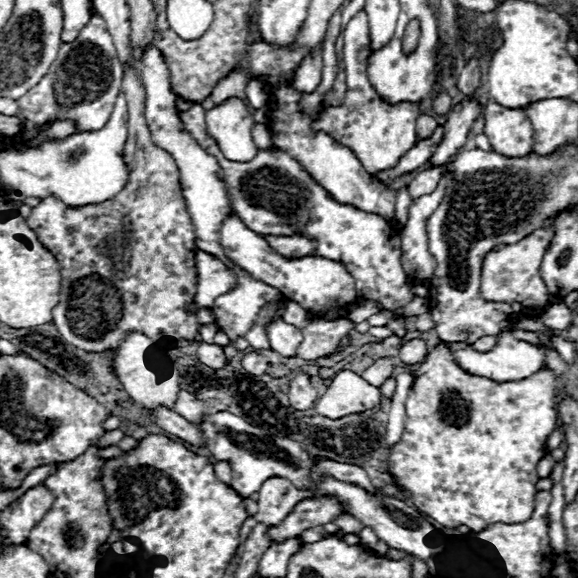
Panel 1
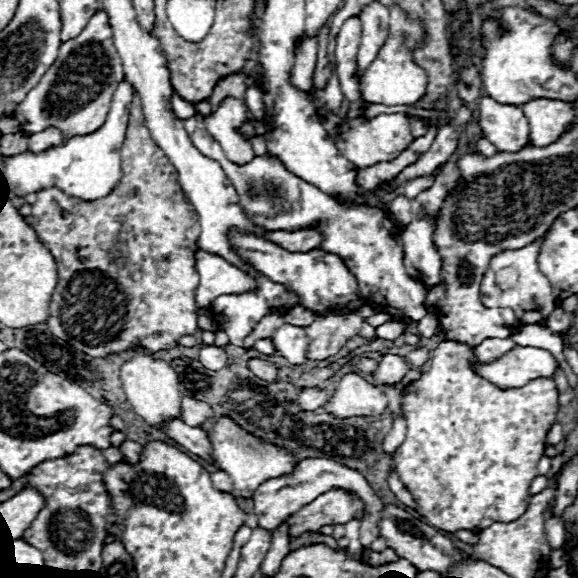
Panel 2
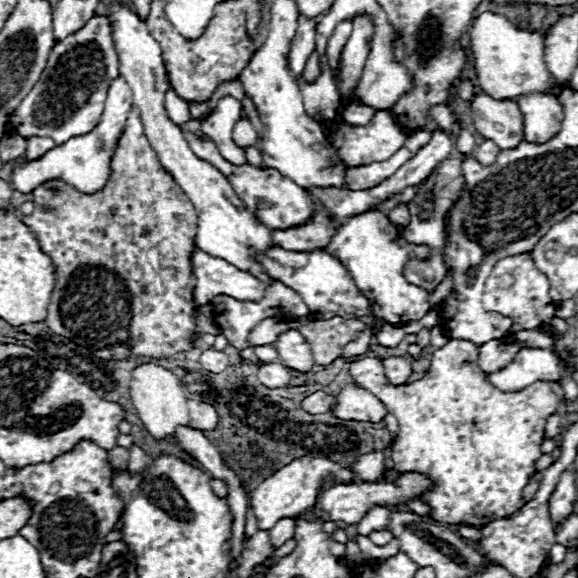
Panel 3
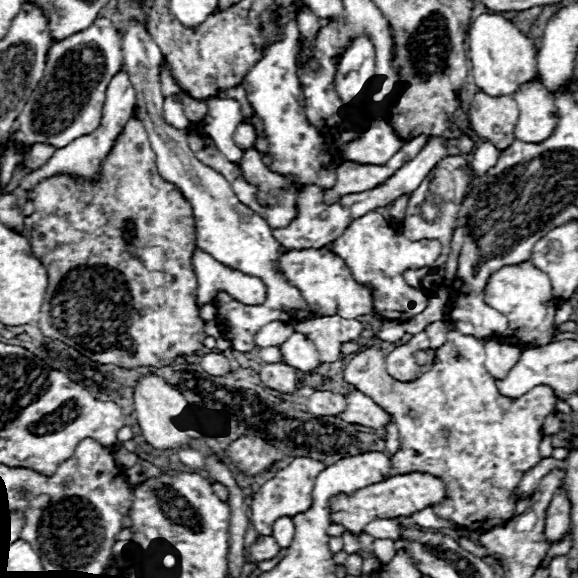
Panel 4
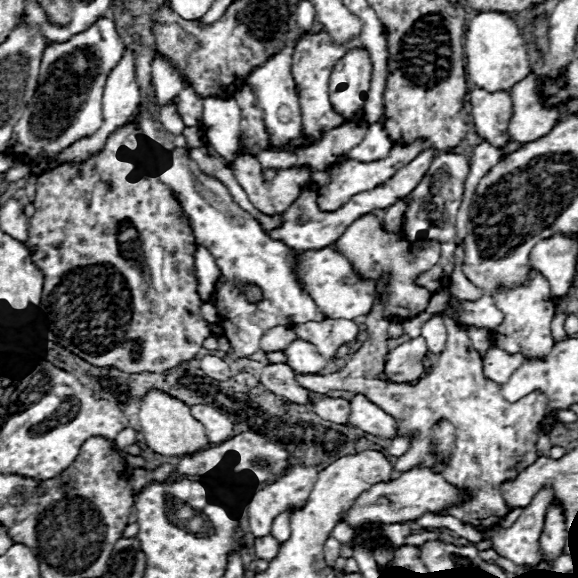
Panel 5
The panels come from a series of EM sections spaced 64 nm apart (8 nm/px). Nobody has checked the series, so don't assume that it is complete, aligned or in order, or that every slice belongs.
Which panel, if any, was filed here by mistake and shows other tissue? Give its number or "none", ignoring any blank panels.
none

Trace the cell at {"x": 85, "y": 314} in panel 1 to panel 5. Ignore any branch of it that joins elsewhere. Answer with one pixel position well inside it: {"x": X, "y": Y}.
{"x": 117, "y": 253}

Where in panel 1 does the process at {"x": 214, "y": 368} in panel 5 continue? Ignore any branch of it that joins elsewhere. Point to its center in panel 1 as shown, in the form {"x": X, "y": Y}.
{"x": 213, "y": 356}

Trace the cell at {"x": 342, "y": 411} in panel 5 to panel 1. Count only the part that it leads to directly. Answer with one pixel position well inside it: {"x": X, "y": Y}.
{"x": 303, "y": 396}

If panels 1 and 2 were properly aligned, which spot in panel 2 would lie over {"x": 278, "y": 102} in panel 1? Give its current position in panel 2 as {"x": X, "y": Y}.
{"x": 275, "y": 105}

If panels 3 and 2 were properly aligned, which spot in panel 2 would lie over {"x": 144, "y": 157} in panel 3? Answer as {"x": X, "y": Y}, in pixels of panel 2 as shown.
{"x": 146, "y": 158}

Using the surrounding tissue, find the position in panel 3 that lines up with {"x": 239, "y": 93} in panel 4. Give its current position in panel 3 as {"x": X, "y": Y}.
{"x": 236, "y": 93}

